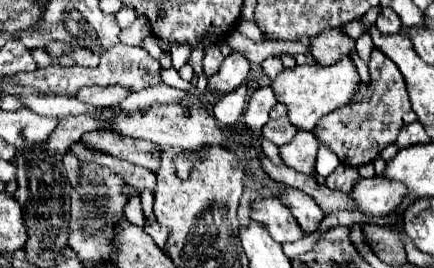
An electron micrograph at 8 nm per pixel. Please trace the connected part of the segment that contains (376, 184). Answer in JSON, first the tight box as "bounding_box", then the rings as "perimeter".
{"bounding_box":[349,177,407,215],"perimeter":[[[383,177],[359,179],[349,193],[363,213],[371,215],[393,215],[399,205],[407,199],[407,191],[403,183],[389,181]]]}

